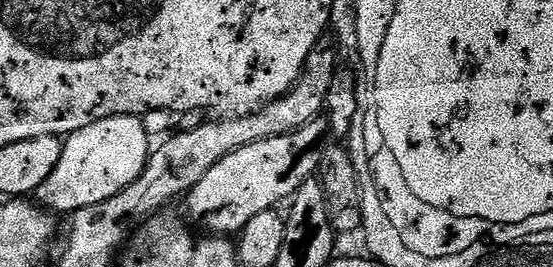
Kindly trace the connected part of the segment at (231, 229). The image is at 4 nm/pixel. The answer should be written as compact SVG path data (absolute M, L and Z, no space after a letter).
M319 119L276 139L264 139L232 155L224 155L200 183L190 190L184 204L190 212L189 220L202 221L210 235L238 235L250 221L261 218L273 205L293 198L304 182L318 172L322 151L328 141L328 126Z

